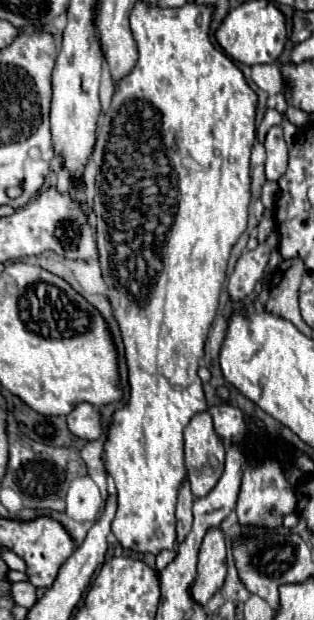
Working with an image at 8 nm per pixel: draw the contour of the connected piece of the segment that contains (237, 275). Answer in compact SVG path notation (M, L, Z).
M267 239L265 243L259 243L257 249L245 251L241 259L237 259L235 271L227 283L227 291L233 301L241 301L243 297L247 297L255 289L257 281L261 281L269 261L269 251L273 245L275 245L275 239Z

